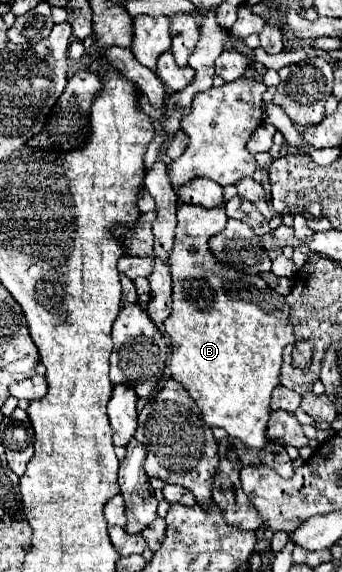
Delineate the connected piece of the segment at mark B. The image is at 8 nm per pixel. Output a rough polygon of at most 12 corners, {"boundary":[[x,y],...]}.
{"boundary":[[177,205],[171,377],[267,443],[289,303],[225,269],[225,205]]}

